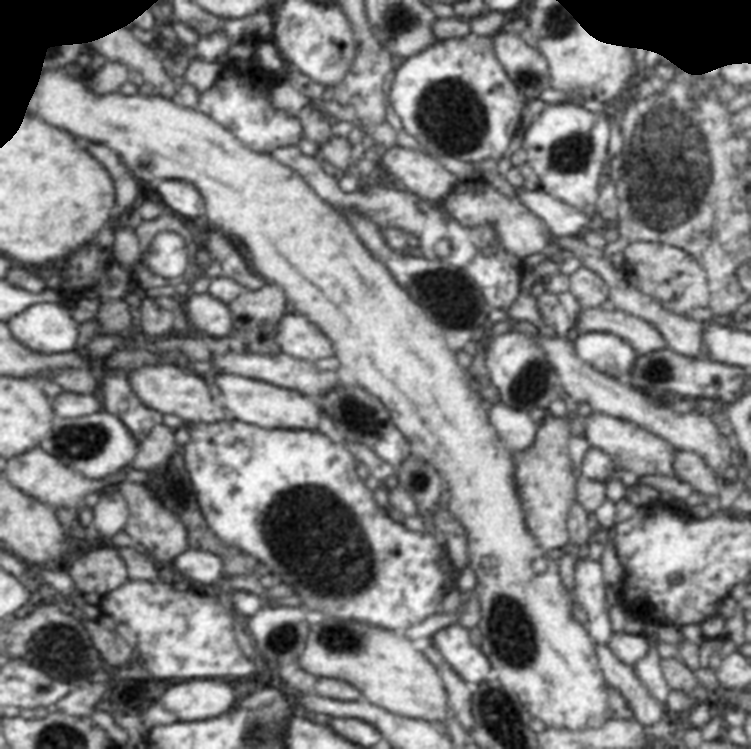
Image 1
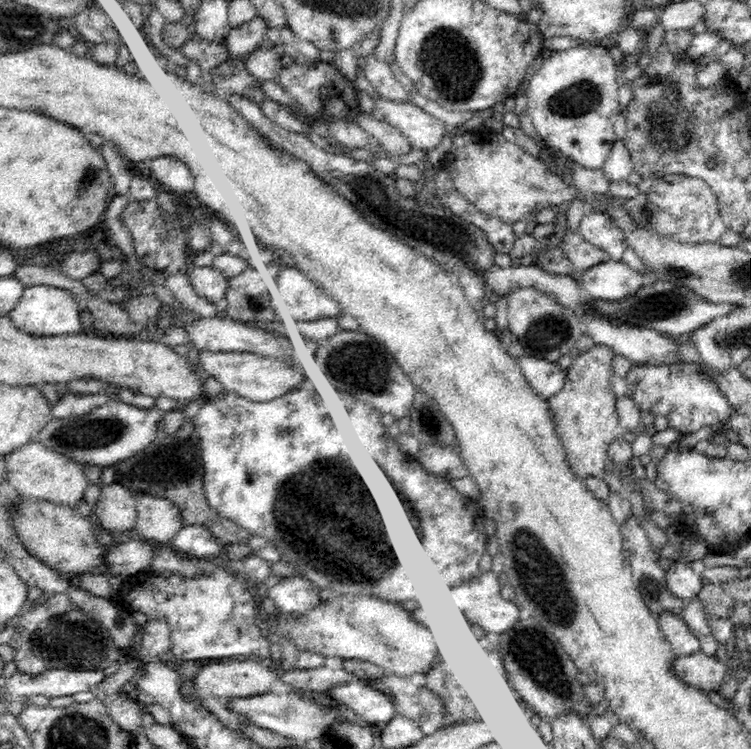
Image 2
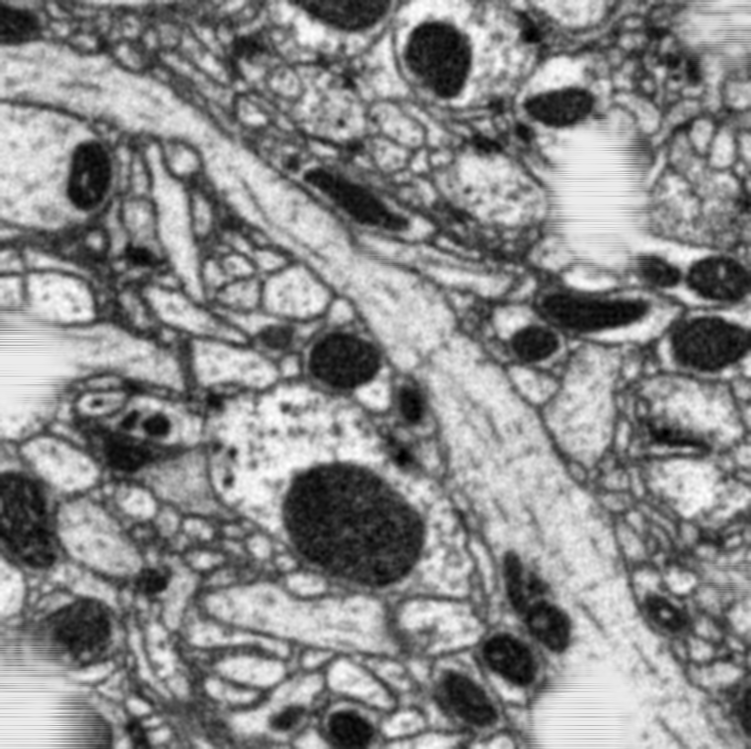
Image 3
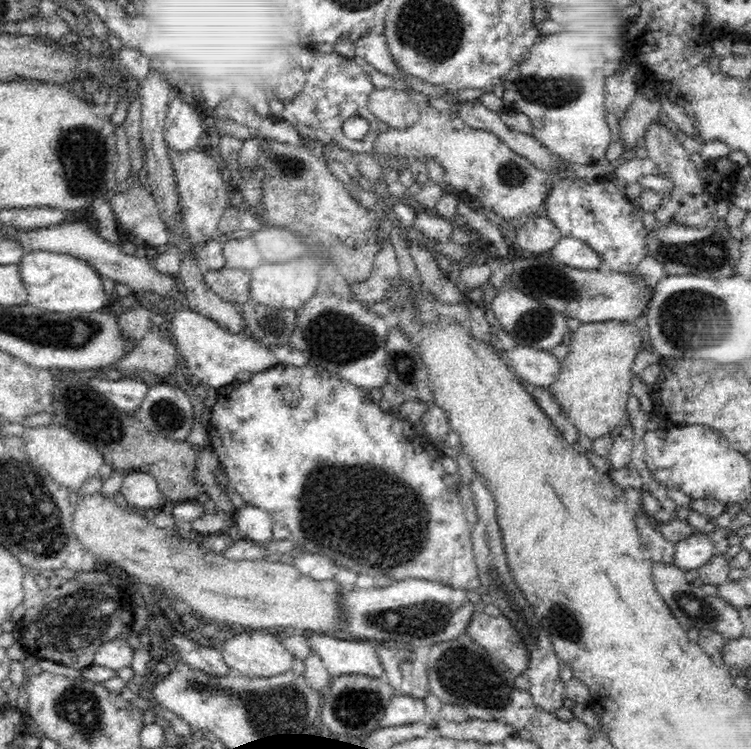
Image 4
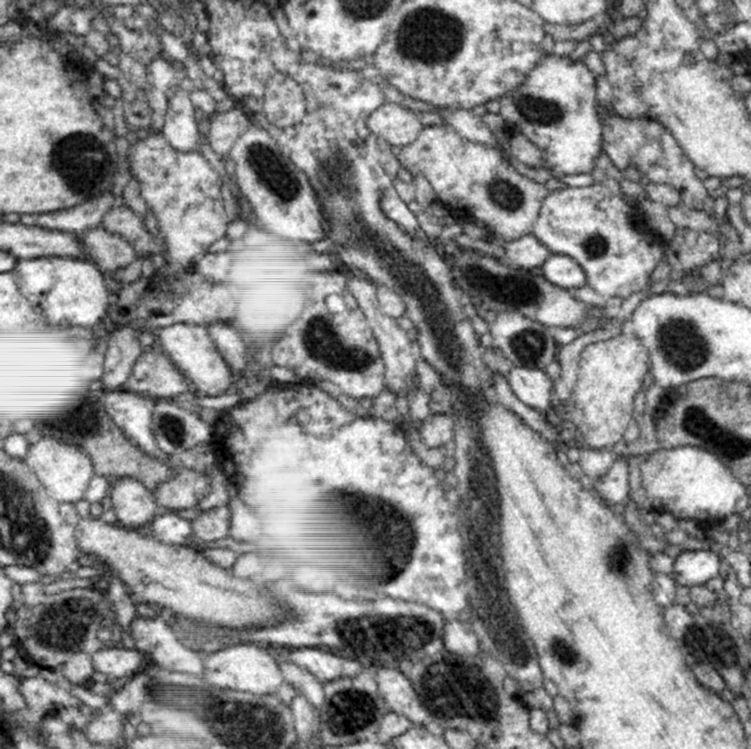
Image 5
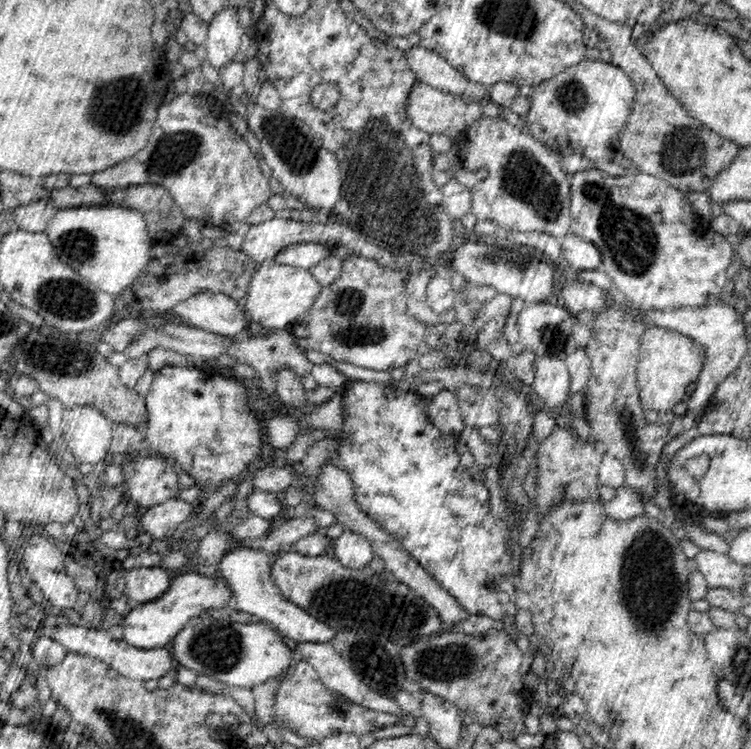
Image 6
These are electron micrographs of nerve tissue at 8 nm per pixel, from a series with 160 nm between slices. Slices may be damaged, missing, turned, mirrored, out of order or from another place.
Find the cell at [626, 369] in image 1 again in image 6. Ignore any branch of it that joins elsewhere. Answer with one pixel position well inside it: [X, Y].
[580, 254]

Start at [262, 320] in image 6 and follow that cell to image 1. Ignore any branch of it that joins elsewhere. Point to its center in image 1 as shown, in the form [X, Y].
[298, 338]

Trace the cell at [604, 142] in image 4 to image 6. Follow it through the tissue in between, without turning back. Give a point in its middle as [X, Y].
[582, 111]

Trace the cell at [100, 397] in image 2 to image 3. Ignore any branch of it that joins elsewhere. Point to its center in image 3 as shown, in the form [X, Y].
[93, 404]

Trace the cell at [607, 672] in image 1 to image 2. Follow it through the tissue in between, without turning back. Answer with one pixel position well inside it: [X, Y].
[675, 629]

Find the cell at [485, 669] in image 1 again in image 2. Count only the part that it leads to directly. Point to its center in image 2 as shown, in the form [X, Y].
[481, 602]

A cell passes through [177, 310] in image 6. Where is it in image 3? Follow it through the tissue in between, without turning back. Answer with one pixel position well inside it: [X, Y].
[212, 363]

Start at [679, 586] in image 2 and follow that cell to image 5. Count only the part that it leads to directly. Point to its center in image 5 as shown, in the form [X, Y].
[693, 568]

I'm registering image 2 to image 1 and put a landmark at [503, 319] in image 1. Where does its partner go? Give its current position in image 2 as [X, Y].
[519, 266]

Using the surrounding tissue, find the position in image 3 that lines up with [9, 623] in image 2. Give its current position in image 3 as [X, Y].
[20, 616]

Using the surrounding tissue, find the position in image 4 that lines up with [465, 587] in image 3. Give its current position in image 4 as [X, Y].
[471, 569]

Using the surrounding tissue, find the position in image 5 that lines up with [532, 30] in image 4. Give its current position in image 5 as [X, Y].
[536, 49]

